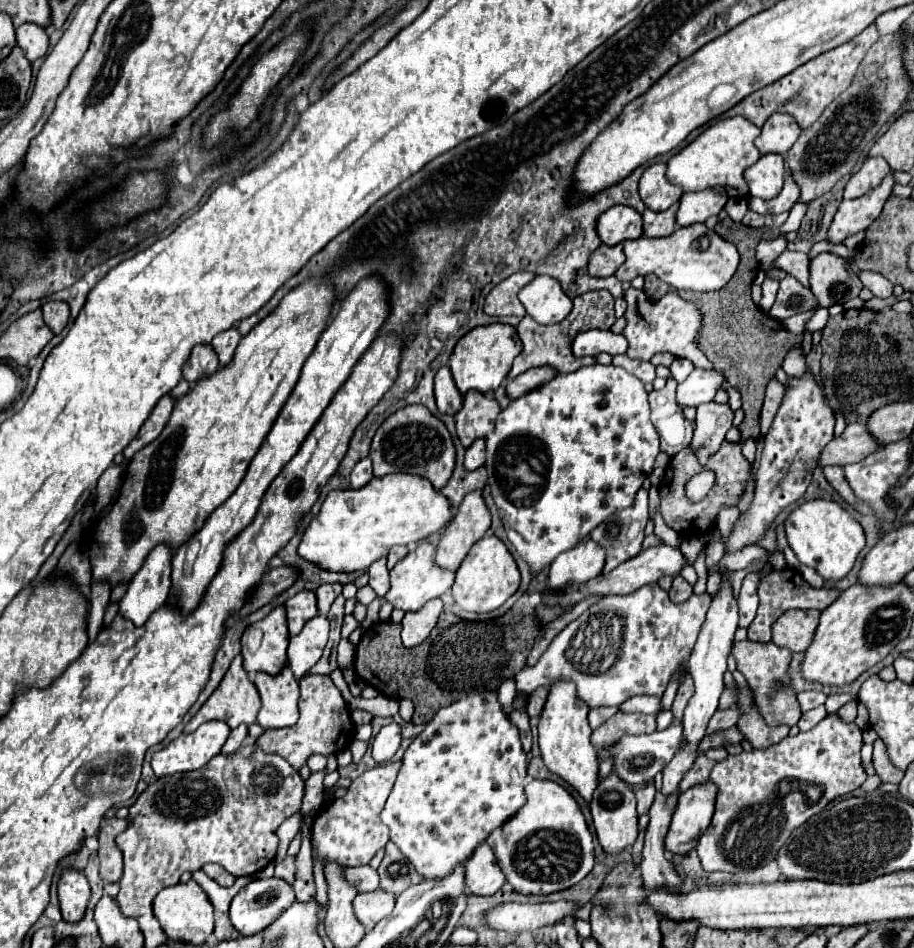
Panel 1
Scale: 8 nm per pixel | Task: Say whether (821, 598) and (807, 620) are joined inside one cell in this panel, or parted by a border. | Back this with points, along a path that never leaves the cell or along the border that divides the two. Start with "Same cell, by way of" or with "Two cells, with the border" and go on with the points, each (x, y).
Two cells, with the border (772, 640), (773, 624), (781, 616), (784, 616), (784, 613), (794, 609), (815, 609), (821, 612)

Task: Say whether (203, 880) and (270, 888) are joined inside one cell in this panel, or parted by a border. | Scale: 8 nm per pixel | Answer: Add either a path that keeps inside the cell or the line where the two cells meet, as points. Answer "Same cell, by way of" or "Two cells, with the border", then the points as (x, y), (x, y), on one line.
Two cells, with the border (229, 914), (232, 899), (254, 877)

